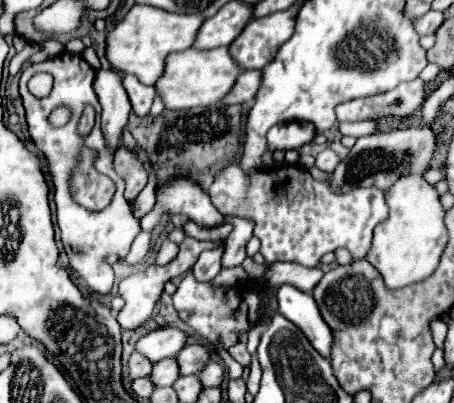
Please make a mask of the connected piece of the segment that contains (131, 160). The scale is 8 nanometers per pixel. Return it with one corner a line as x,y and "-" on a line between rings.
119,148
119,152
115,154
115,162
117,162
117,172
119,176
125,178
125,198
131,202
147,184
147,172
143,168
143,164
137,160
135,154
127,152
125,148

